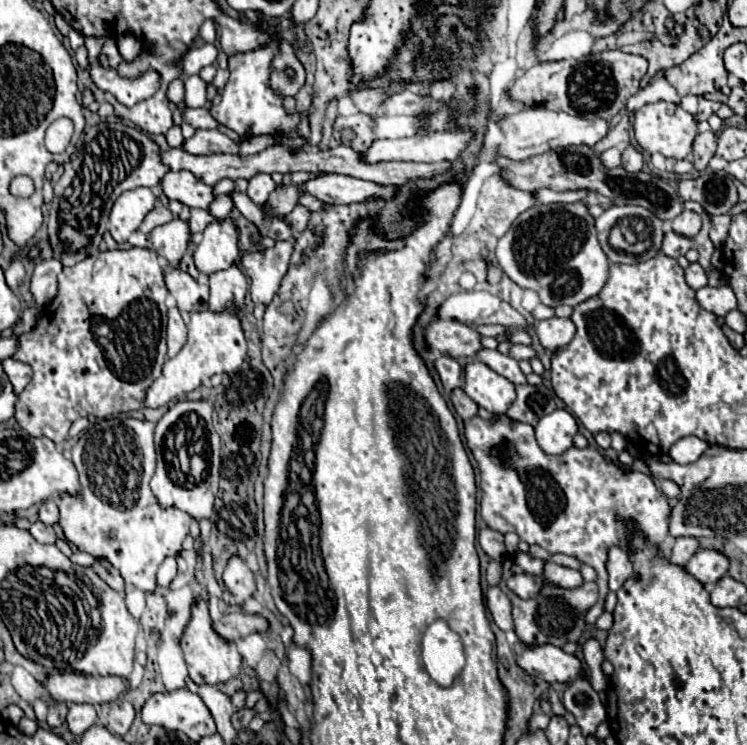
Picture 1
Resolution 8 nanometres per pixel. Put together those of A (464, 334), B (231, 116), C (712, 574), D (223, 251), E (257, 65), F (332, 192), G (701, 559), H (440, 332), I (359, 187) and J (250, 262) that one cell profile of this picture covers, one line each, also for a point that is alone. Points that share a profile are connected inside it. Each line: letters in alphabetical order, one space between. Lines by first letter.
A H
B E
C G
D
F I
J

